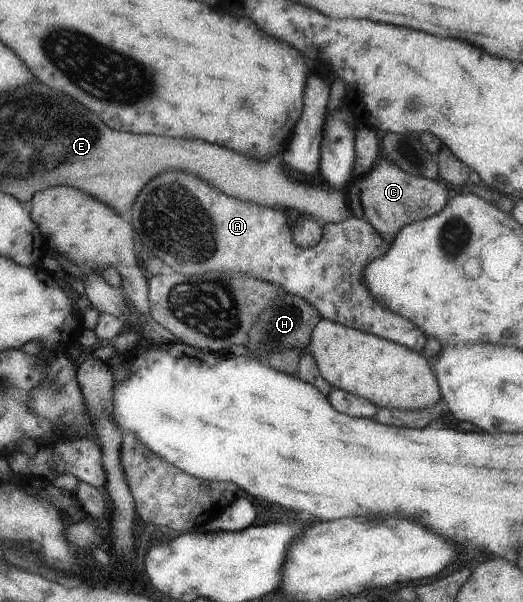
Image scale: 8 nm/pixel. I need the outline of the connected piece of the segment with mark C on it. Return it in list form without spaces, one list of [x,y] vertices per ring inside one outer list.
[[[387,158],[376,161],[363,178],[355,178],[348,192],[359,192],[352,213],[371,224],[389,245],[405,224],[435,215],[447,204],[447,188],[443,182],[403,172]]]

